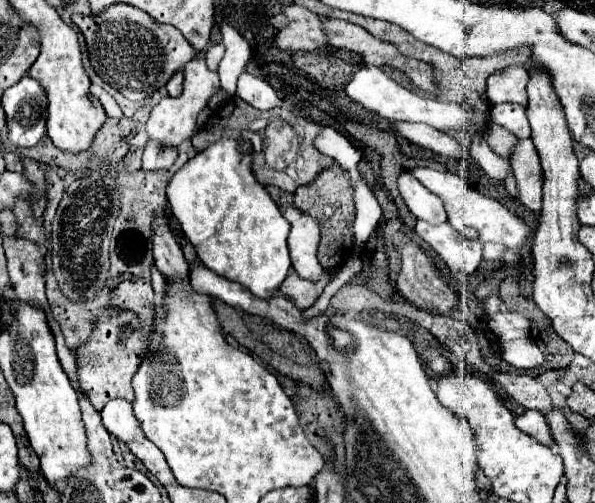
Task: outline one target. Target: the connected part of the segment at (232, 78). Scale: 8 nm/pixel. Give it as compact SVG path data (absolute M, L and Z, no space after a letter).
M220 22L220 32L222 32L222 40L226 46L226 54L218 66L218 76L220 76L220 84L222 90L230 96L236 94L236 80L238 76L246 70L246 64L252 58L252 50L250 44L226 22Z

